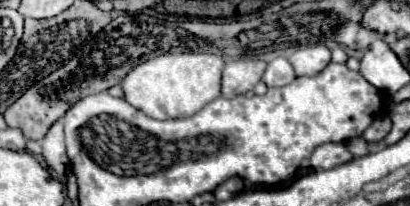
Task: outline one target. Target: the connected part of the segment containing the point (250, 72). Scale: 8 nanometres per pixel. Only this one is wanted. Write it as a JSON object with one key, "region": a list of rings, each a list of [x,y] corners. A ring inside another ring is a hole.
{"region":[[[233,60],[227,62],[223,70],[223,80],[221,80],[221,96],[223,98],[235,98],[241,96],[261,80],[265,72],[265,62],[263,60]]]}

